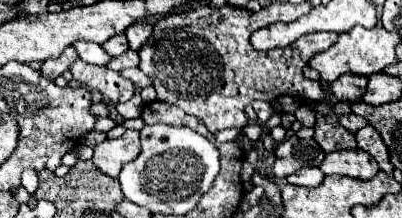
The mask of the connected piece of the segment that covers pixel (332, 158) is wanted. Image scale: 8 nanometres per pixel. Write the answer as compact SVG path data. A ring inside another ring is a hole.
M363 149L327 153L319 169L325 175L345 175L353 179L371 179L379 171L375 159L371 159Z

